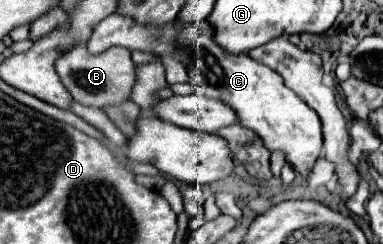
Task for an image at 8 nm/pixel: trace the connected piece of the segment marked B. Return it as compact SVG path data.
M83 44L75 46L65 56L61 56L55 68L57 68L57 74L61 76L63 86L71 92L75 102L83 106L99 108L99 110L103 110L105 106L121 104L123 100L129 100L131 88L135 84L135 70L137 70L135 62L131 60L131 52L127 52L127 48L109 48L107 52L93 56L87 52Z

